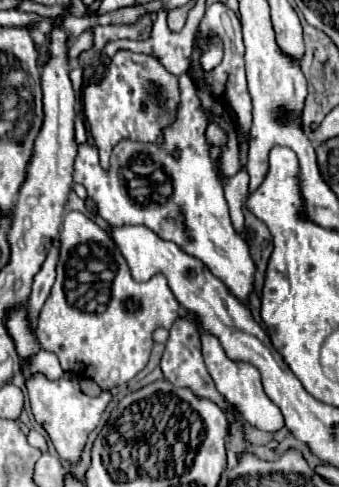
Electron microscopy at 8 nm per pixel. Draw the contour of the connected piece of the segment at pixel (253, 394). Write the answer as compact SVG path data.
M200 334L200 336L202 336L204 362L206 362L206 368L212 376L218 392L226 398L226 402L232 404L232 408L244 418L244 422L248 426L264 430L264 432L278 432L280 428L284 428L284 416L282 416L280 408L266 396L262 382L260 382L258 368L244 364L244 362L232 362L214 336L210 336L210 334Z

